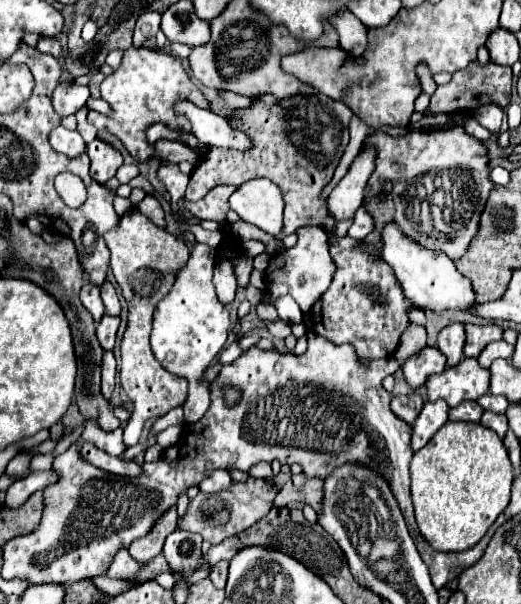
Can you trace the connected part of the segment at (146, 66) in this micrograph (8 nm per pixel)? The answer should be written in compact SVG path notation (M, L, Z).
M134 49L124 51L124 59L120 67L108 75L102 81L102 97L112 105L112 115L104 115L97 111L89 110L88 121L96 125L98 129L108 127L120 141L126 145L126 149L138 159L148 161L154 157L154 147L146 141L146 127L154 123L164 123L168 127L180 127L184 131L190 131L190 123L184 119L184 115L178 115L172 111L172 105L176 99L190 99L196 105L208 107L208 101L200 93L200 89L190 81L186 71L182 69L178 57L160 51L160 49Z

